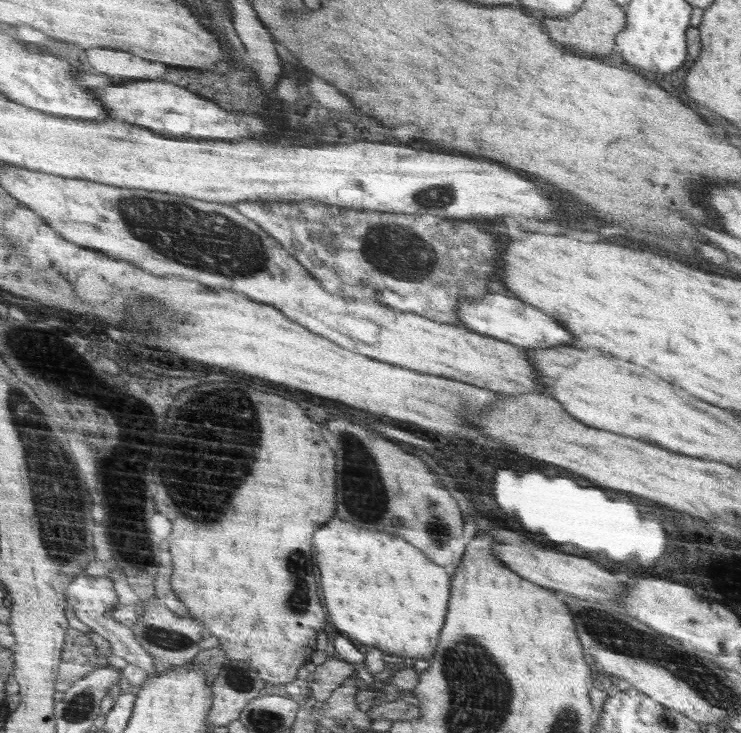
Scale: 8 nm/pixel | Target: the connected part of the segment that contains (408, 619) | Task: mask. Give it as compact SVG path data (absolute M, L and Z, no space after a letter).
M338 518L328 522L324 530L316 534L316 562L320 562L320 582L324 604L328 604L329 620L339 634L390 654L422 659L433 656L450 598L450 576L442 566L428 560L422 550L408 544L404 538L356 528Z

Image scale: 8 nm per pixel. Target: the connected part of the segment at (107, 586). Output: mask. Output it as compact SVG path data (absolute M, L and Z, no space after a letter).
M76 576L76 580L68 587L67 597L77 611L109 614L120 604L114 580L108 576Z

